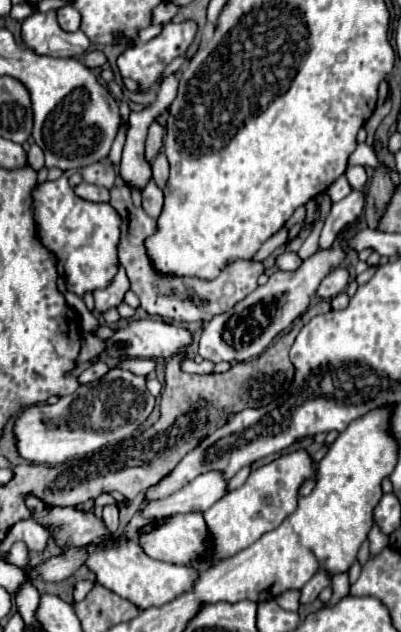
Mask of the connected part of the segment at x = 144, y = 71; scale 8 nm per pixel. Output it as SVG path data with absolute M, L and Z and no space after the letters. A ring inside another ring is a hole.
M167 21L163 23L163 29L157 37L153 37L151 41L143 43L143 45L131 45L127 47L119 57L117 57L117 67L119 67L119 73L125 75L125 77L131 77L133 81L137 81L139 85L139 93L145 93L149 91L157 79L163 75L163 71L167 69L167 65L179 57L179 55L185 55L189 45L193 43L195 39L195 33L197 33L197 23L195 21L181 21L181 23L173 23L173 21Z

